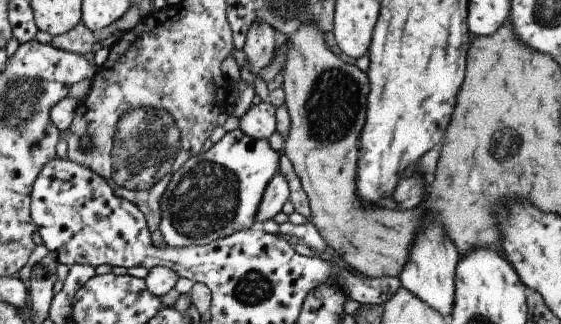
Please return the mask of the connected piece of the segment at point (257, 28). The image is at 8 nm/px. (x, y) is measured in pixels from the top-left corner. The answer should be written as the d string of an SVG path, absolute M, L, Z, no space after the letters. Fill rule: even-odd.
M254 21L250 25L241 50L254 72L270 65L274 59L274 45L276 45L274 40L274 29L270 25L266 25L264 21L260 21L260 23Z

